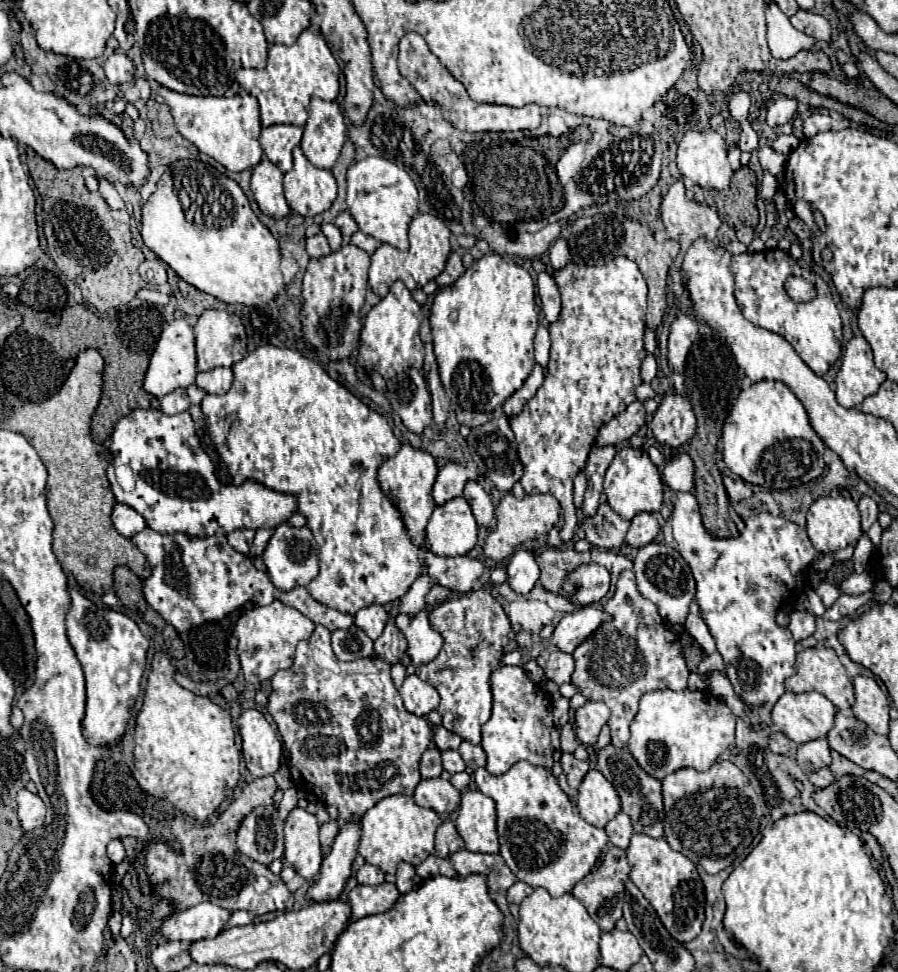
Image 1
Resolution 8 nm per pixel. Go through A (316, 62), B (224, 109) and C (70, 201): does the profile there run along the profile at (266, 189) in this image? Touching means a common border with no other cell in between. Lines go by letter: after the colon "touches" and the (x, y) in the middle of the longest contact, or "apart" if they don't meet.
A: apart
B: touches (258, 162)
C: apart

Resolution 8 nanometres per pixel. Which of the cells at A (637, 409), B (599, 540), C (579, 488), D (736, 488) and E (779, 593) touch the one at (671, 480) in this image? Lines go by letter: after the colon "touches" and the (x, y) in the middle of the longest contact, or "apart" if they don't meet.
A: apart
B: apart
C: apart
D: apart
E: touches (683, 491)

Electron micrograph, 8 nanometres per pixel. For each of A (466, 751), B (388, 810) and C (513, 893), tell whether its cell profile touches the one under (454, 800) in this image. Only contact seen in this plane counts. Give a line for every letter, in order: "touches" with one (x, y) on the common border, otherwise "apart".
A: apart
B: touches (427, 807)
C: apart

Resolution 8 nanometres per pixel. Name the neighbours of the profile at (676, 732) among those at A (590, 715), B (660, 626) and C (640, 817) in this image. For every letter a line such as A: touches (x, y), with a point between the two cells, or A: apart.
A: apart
B: touches (638, 706)
C: touches (641, 766)

